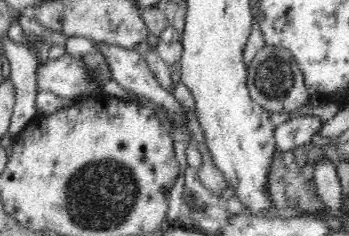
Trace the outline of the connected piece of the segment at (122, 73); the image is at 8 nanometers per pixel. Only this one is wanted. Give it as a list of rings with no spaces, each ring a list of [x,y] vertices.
[[[97,42],[97,51],[103,55],[111,77],[124,88],[124,90],[150,99],[168,111],[179,111],[186,115],[178,99],[159,84],[153,70],[149,68],[143,53],[134,48],[118,47],[114,44]]]

